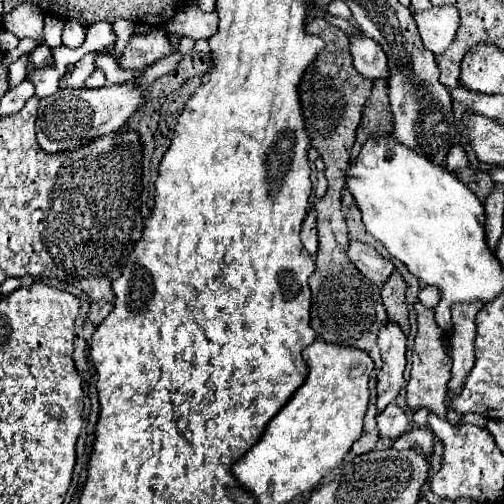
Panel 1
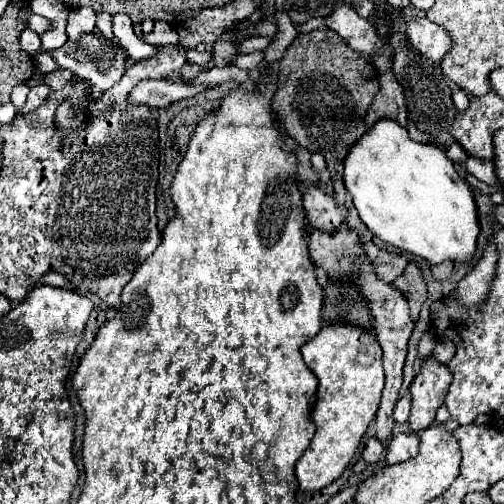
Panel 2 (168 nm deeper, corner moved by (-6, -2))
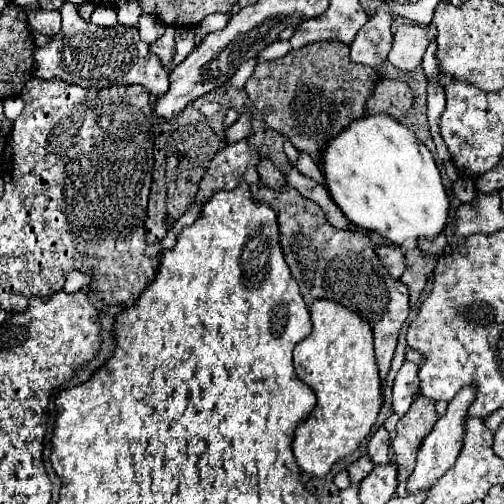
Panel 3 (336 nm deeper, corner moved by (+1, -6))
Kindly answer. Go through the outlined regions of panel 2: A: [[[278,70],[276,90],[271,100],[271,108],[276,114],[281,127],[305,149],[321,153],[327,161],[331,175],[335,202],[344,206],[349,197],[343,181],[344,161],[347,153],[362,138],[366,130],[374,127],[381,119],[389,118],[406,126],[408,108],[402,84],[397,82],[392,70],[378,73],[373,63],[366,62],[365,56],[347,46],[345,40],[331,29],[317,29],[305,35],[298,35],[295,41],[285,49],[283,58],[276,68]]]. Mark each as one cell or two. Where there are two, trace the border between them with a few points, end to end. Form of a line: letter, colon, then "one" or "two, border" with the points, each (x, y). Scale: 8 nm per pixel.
A: two, border (380, 74), (377, 80), (379, 88), (372, 97), (363, 117), (363, 122), (367, 128)

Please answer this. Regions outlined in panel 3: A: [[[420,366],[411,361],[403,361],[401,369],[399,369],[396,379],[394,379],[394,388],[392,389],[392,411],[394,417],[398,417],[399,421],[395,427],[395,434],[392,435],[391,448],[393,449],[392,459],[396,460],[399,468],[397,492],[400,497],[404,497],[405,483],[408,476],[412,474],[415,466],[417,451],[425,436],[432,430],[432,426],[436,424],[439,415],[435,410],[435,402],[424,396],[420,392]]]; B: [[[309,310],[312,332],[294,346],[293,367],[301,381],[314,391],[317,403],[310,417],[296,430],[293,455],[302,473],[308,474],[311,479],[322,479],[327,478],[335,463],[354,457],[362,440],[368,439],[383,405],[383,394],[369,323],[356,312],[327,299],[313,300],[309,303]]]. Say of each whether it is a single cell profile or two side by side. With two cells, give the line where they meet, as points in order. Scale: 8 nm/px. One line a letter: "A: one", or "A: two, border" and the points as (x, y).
A: two, border (419, 392), (413, 397), (407, 411), (399, 418)
B: one

